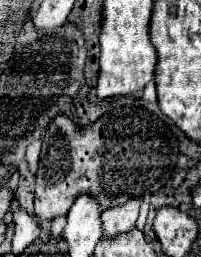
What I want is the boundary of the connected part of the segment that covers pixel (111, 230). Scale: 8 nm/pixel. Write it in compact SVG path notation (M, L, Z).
M133 199L123 207L103 211L101 213L101 223L103 223L101 239L111 239L121 233L129 233L135 227L135 221L139 215L139 205L141 205L141 199Z

